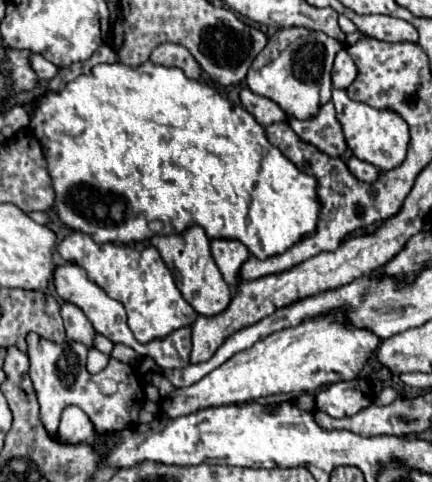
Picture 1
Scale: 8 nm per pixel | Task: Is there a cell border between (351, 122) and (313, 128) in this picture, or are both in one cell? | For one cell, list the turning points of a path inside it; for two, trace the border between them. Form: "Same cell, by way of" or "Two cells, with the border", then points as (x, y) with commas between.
Two cells, with the border (339, 126), (341, 130), (344, 132), (344, 137), (346, 138), (346, 143), (348, 144), (349, 148)

